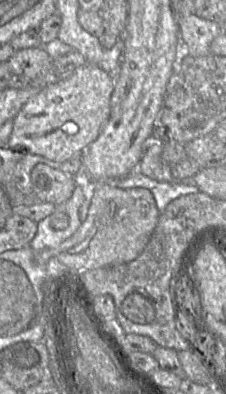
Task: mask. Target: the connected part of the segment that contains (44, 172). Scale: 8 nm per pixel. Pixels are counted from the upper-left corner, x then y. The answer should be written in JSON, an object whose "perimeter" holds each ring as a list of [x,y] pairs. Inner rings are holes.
{"perimeter":[[[37,164],[30,173],[31,184],[39,202],[63,205],[77,186],[73,175]]]}

